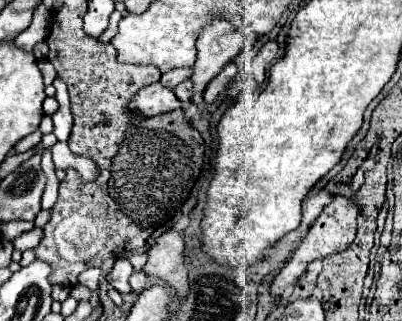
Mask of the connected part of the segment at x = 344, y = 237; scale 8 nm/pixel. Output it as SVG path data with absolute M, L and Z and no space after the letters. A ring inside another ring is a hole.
M336 195L332 199L330 205L324 207L324 211L320 213L320 217L314 221L314 225L310 227L310 231L306 233L306 237L300 241L298 249L294 251L294 255L290 257L290 261L282 267L282 271L274 277L274 283L272 283L272 295L276 297L284 297L286 291L290 291L294 287L294 283L300 279L300 275L306 271L306 265L314 259L324 259L328 255L334 255L334 253L340 253L344 249L348 249L354 241L354 235L356 235L356 217L358 217L358 205L348 199L348 197L340 197Z

